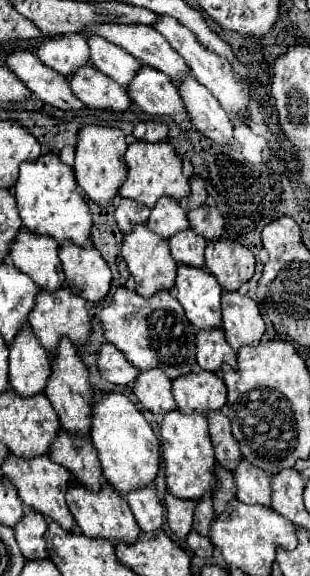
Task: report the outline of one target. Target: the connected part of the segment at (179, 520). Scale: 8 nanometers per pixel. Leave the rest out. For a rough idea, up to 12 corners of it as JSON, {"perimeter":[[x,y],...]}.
{"perimeter":[[166,496],[166,518],[178,538],[192,532],[194,502]]}

